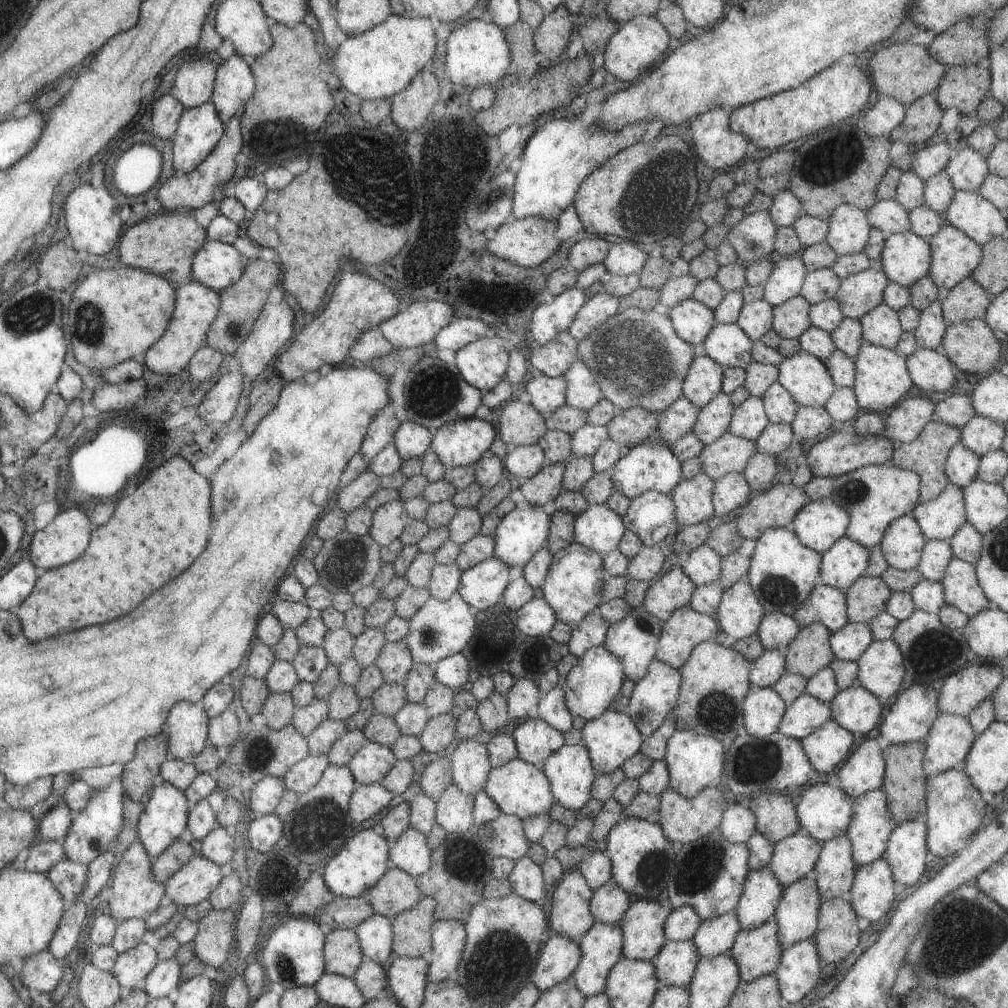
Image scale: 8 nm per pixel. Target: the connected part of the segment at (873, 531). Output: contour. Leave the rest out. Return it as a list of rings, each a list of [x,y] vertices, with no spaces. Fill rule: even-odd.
[[[887,463],[865,465],[834,478],[830,497],[849,515],[844,535],[870,549],[877,546],[881,535],[893,520],[909,513],[918,503],[920,478],[916,472]]]

